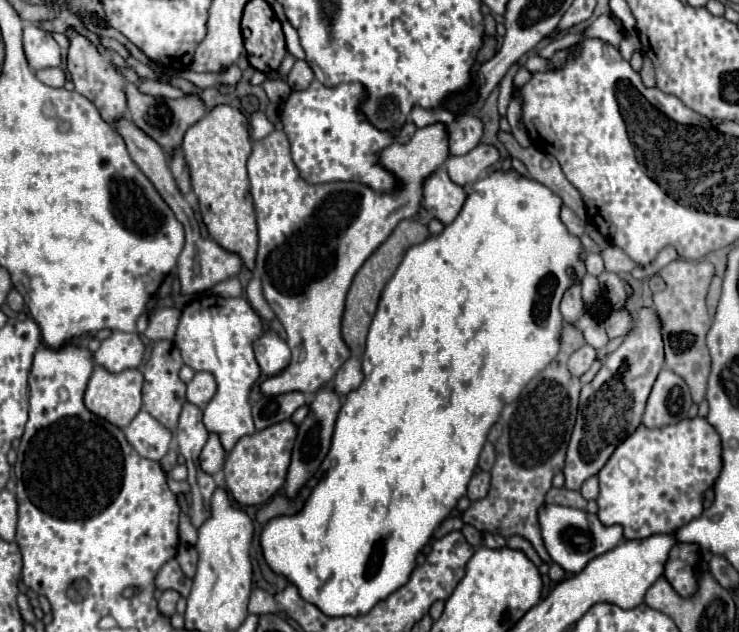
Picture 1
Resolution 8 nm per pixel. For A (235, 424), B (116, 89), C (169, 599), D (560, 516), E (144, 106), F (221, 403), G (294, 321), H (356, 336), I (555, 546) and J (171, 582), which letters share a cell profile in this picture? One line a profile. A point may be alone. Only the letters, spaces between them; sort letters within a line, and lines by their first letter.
A F
B
C
D I
E
G
H
J

